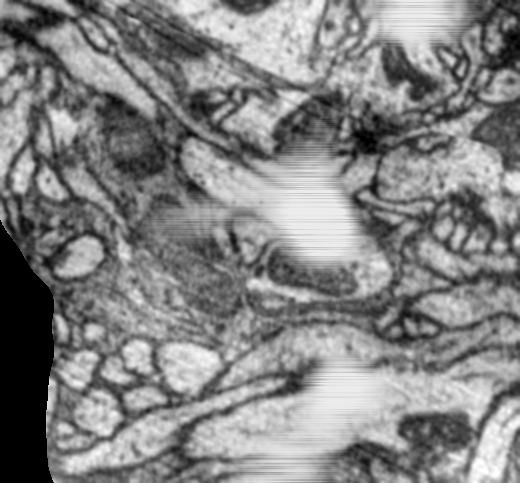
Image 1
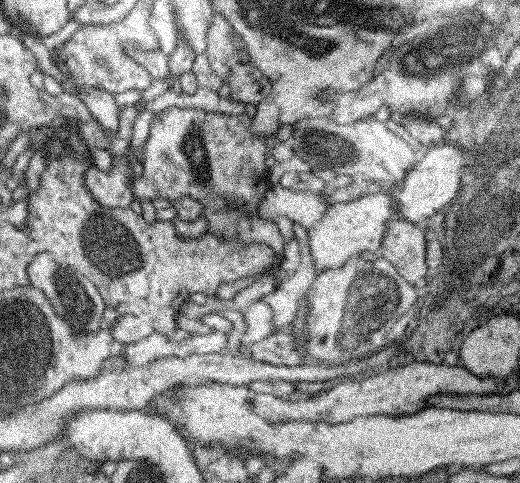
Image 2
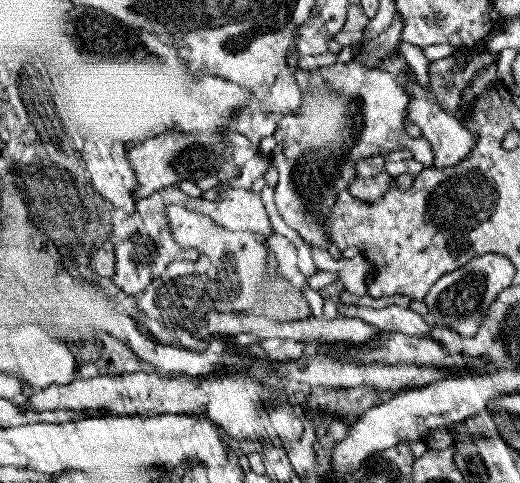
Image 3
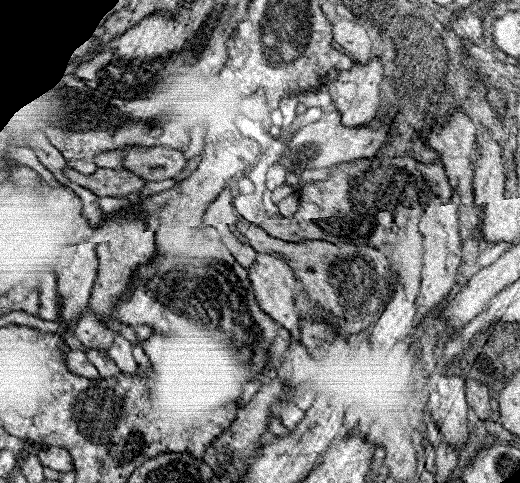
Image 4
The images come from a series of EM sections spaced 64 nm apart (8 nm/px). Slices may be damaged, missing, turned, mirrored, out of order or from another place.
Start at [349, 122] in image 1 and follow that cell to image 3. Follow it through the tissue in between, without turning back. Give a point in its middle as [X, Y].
[244, 155]

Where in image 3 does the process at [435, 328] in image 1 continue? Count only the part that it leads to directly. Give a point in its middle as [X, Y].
[281, 351]

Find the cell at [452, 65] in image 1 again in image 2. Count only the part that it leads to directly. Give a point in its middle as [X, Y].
[141, 129]

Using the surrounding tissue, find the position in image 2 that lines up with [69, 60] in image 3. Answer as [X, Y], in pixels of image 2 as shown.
[492, 64]

